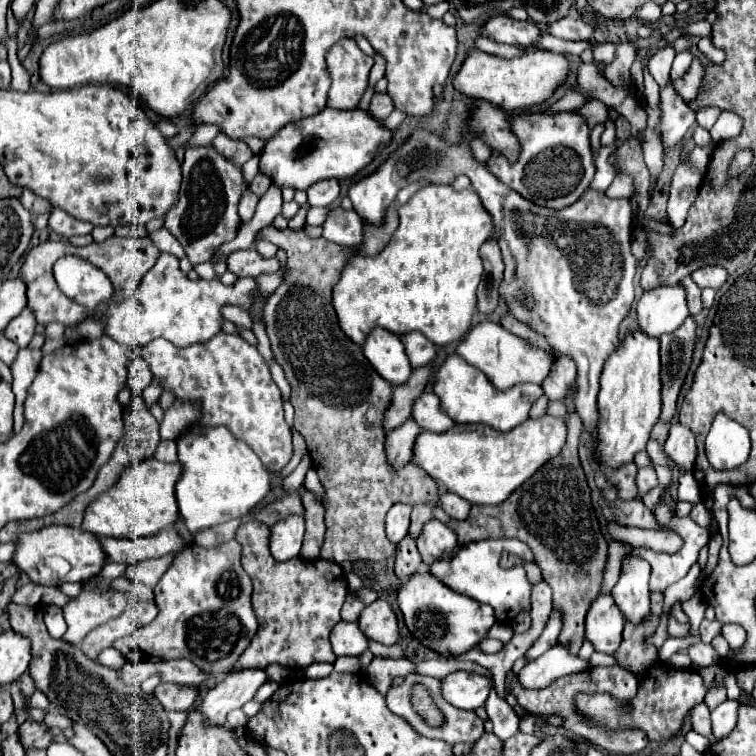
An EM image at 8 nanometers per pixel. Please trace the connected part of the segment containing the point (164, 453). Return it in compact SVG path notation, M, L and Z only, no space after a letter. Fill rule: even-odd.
M160 441L158 445L158 453L156 453L156 459L164 461L164 463L174 463L178 461L178 453L176 453L176 441Z

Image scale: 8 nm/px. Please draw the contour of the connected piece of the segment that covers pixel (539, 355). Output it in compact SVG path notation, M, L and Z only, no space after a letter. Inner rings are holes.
M484 321L472 327L468 335L462 339L462 343L458 345L456 353L462 355L474 367L478 367L482 373L486 373L492 385L502 391L518 383L542 383L552 371L552 365L556 361L552 353L546 353L544 349L532 345L528 339L512 335L502 325L496 325L492 321Z

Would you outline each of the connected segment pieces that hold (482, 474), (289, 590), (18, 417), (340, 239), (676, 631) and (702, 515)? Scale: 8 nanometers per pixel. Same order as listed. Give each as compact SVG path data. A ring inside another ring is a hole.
M542 415L528 419L512 431L496 431L488 425L454 425L450 433L418 435L414 463L420 465L438 485L478 505L498 505L528 481L544 463L560 455L566 443L566 417Z
M246 521L236 533L236 541L244 547L242 567L254 583L252 607L258 619L258 633L226 675L244 669L264 669L270 663L288 669L306 669L314 661L334 663L336 655L328 635L340 621L340 609L348 593L344 569L324 559L276 561L270 553L270 527L260 521Z
M20 349L16 361L10 365L12 375L14 375L14 395L16 395L16 411L14 411L14 433L22 429L24 423L24 399L26 399L26 389L36 377L36 369L40 365L42 353L40 349L30 351L30 349Z
M336 207L322 227L322 237L336 245L354 247L362 241L362 219L354 211L344 211L342 207Z
M670 617L670 623L668 623L668 635L672 635L672 637L686 637L688 633L690 633L690 623L680 625L678 621L674 621L674 617Z
M698 503L698 505L694 505L694 509L692 509L692 513L690 513L690 517L698 523L698 525L702 525L702 527L706 527L706 529L710 529L710 521L712 521L712 517L710 517L710 511L706 509L706 505L704 503Z

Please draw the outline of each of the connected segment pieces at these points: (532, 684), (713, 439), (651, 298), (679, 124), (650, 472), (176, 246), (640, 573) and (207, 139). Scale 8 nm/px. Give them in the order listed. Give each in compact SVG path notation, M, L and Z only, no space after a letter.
M556 643L536 661L528 663L518 673L518 679L528 689L542 689L542 685L550 685L550 681L556 681L558 677L562 677L562 673L578 673L586 667L588 661L580 659L578 655L572 655L566 645Z
M724 413L712 423L712 429L706 437L706 457L714 469L736 469L745 463L750 454L751 443L746 429L728 419Z
M678 283L674 287L646 291L636 305L636 315L638 329L648 337L660 337L662 333L678 329L688 317L686 293L682 291L682 285Z
M672 83L660 91L660 107L664 113L658 131L664 149L668 149L684 139L688 129L696 123L696 117L692 107L678 93L674 93Z
M640 467L638 469L638 477L636 477L636 485L638 485L638 495L644 495L652 487L656 487L658 479L656 479L654 467Z
M166 227L156 229L156 231L150 235L150 239L152 239L152 241L154 241L154 245L156 245L158 249L162 249L162 251L174 253L176 257L182 257L182 255L184 255L182 245L178 243L178 239L176 239L176 237L166 229Z
M630 555L622 559L622 573L612 589L612 597L626 621L638 625L650 615L650 591L648 591L650 565L646 561L634 561Z
M200 125L187 144L189 147L206 147L219 132L220 129L216 125Z

